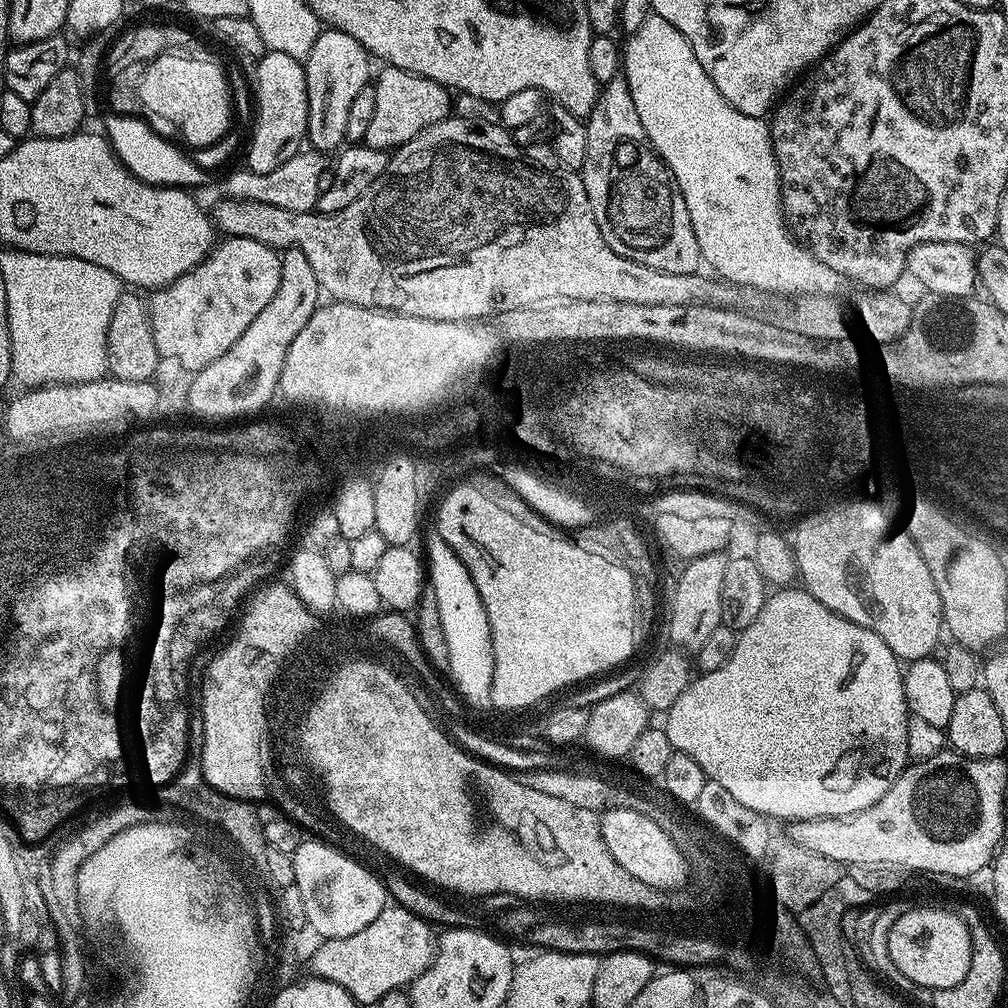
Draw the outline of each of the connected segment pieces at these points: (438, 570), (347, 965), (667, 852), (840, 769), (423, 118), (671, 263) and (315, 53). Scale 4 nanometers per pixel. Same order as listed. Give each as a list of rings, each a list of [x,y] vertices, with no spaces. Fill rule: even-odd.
[[[432,534],[428,540],[426,552],[426,576],[430,581],[430,590],[438,598],[438,615],[442,617],[442,630],[446,633],[446,646],[450,649],[450,666],[448,672],[454,683],[455,691],[469,696],[475,701],[488,700],[492,692],[494,678],[494,650],[490,622],[478,598],[478,586],[466,570],[466,566],[450,550],[450,546],[439,534]]]
[[[385,906],[366,930],[350,934],[350,938],[321,939],[320,945],[307,957],[307,967],[313,977],[345,988],[356,999],[357,1005],[374,1006],[382,994],[411,985],[432,965],[434,932],[432,936],[431,930],[429,921],[415,916],[410,910]]]
[[[610,808],[600,816],[600,829],[618,866],[622,866],[622,870],[630,870],[638,882],[646,882],[646,886],[665,890],[680,890],[684,888],[684,883],[689,883],[686,858],[679,852],[670,834],[666,834],[656,820],[646,818],[646,814],[637,812],[635,808]]]
[[[788,586],[769,595],[758,618],[754,618],[754,622],[750,622],[750,626],[746,626],[743,632],[737,635],[734,654],[730,654],[730,658],[726,658],[724,665],[718,666],[718,670],[697,675],[666,711],[668,721],[663,721],[662,724],[666,738],[670,738],[673,749],[694,758],[705,772],[707,779],[718,782],[723,789],[733,794],[742,806],[760,812],[765,818],[771,818],[773,821],[784,820],[783,822],[858,814],[866,810],[866,806],[874,806],[874,802],[878,802],[882,794],[886,794],[886,790],[894,786],[894,782],[910,763],[906,744],[906,728],[910,713],[906,706],[900,657],[892,653],[890,646],[886,646],[886,642],[882,642],[882,638],[878,638],[874,630],[866,630],[842,618],[834,610],[822,606],[822,602],[814,599],[807,590],[797,588]]]
[[[384,66],[381,69],[374,76],[374,119],[370,121],[370,130],[366,130],[366,138],[363,140],[368,148],[383,152],[401,148],[406,142],[410,142],[410,138],[422,134],[426,126],[442,122],[453,111],[453,93],[438,82],[401,68]]]
[[[616,75],[611,82],[601,87],[600,95],[596,97],[596,105],[586,118],[584,133],[584,185],[590,198],[590,210],[594,210],[594,218],[598,222],[598,230],[602,230],[602,238],[606,238],[610,250],[614,250],[614,254],[622,254],[622,258],[642,262],[659,272],[699,273],[702,261],[698,250],[698,238],[690,222],[690,210],[686,210],[686,202],[676,188],[676,181],[673,180],[668,165],[656,155],[655,148],[648,141],[642,118],[638,118],[638,110],[634,110],[630,86],[624,81],[623,75]]]
[[[328,28],[321,31],[318,42],[314,42],[314,50],[310,50],[308,59],[303,61],[308,91],[306,140],[316,151],[332,154],[345,143],[346,118],[350,114],[350,105],[358,95],[358,90],[370,83],[368,60],[370,53],[357,40],[350,38],[350,34],[340,32],[337,28]]]

